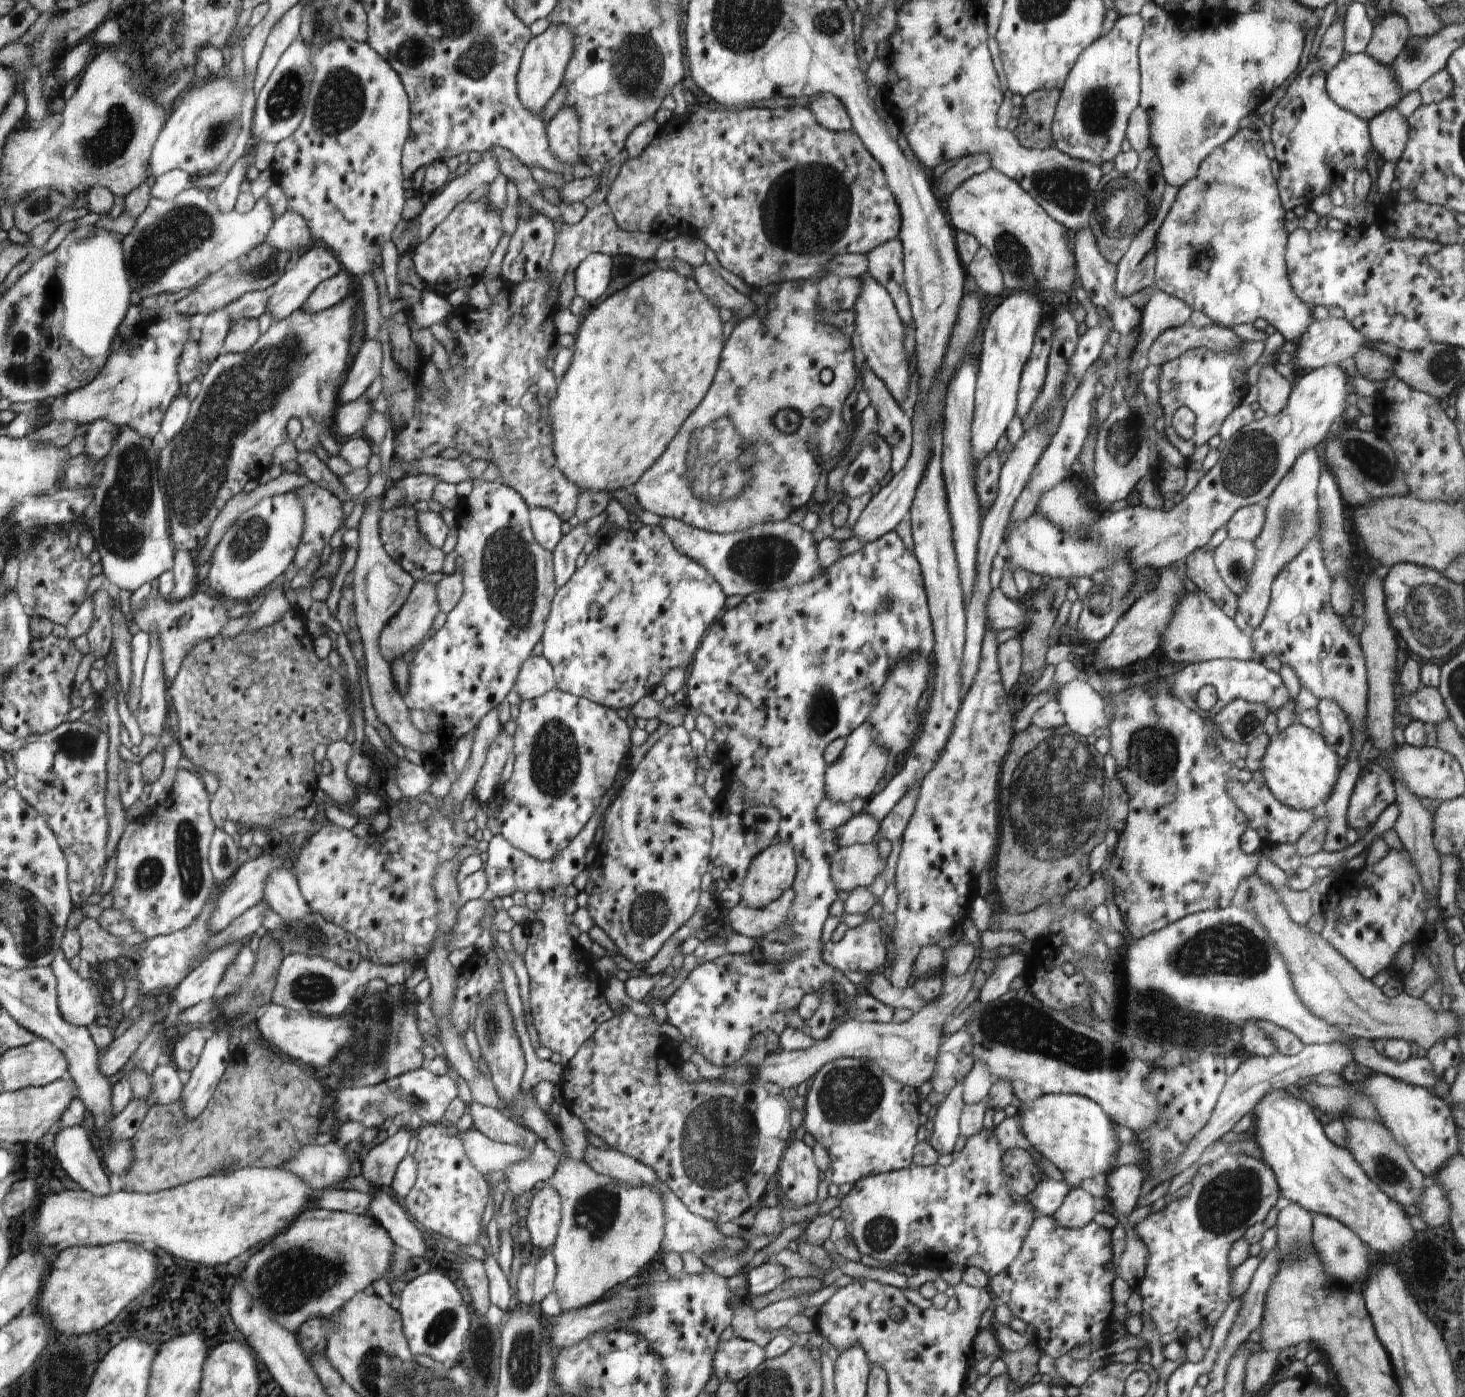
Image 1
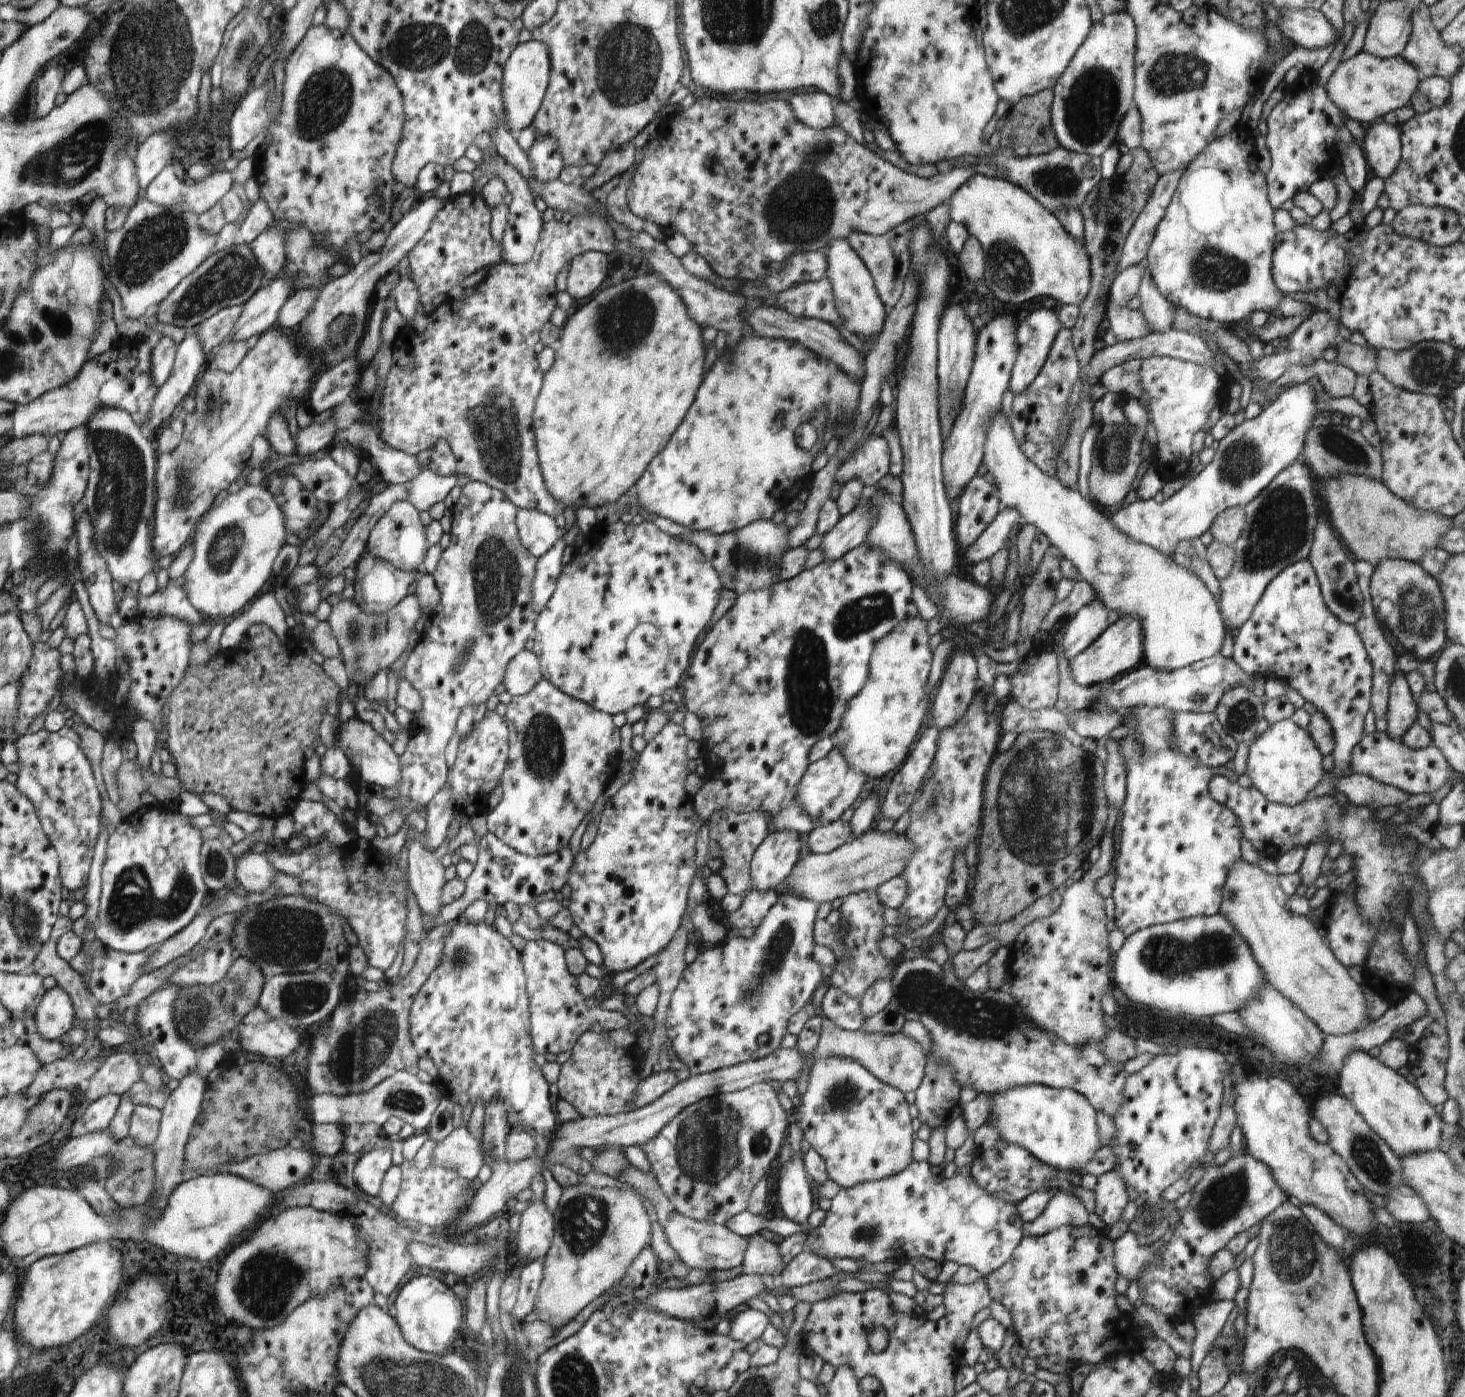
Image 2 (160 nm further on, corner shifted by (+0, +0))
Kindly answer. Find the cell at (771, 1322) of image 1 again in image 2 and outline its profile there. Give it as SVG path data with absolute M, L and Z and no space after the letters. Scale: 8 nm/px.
M748 1307L730 1320L729 1336L735 1341L742 1341L745 1345L748 1345L753 1340L760 1340L768 1323L770 1323L770 1320L766 1314Z

